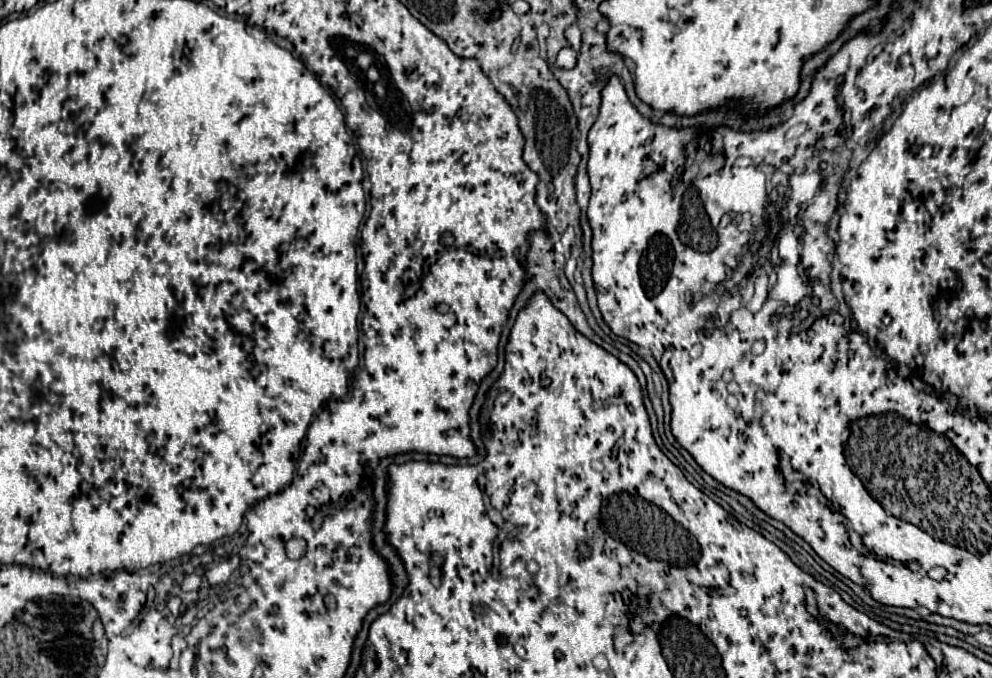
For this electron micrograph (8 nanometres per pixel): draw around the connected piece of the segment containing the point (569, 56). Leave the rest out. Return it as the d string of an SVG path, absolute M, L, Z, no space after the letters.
M562 48L560 52L558 52L558 60L556 60L556 66L558 68L564 68L564 66L574 66L574 62L576 62L576 50L572 50L572 48Z

